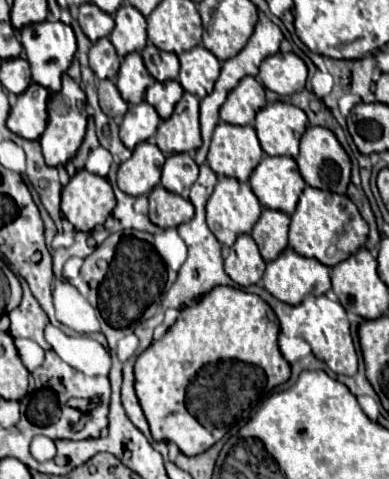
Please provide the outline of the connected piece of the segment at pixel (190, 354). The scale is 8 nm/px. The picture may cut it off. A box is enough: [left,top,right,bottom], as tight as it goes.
[134,287,290,455]

